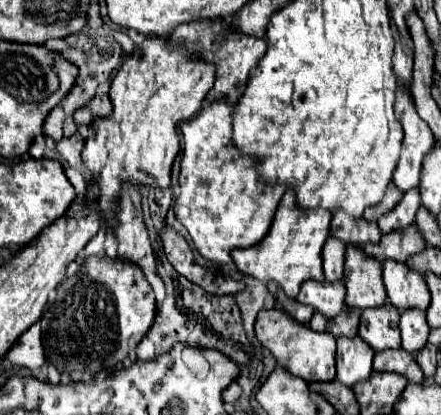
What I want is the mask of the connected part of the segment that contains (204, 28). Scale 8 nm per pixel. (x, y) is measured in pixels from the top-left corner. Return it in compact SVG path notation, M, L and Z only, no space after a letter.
M216 17L216 19L194 19L190 23L182 23L178 25L170 39L178 45L184 43L186 49L194 49L198 51L198 55L210 63L216 65L216 83L210 89L210 101L228 101L230 105L234 105L238 101L238 97L242 95L242 89L246 87L250 69L258 63L260 57L264 57L268 45L264 37L252 37L252 35L244 35L240 31L236 31L232 27L230 17Z

